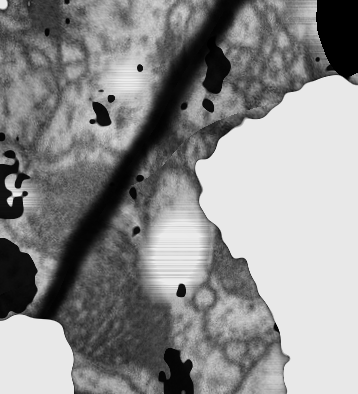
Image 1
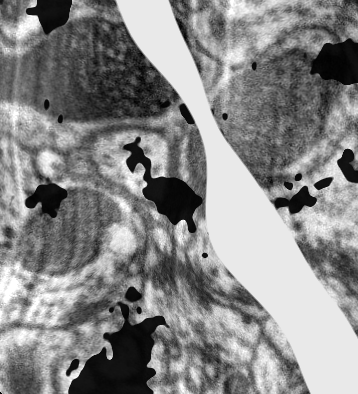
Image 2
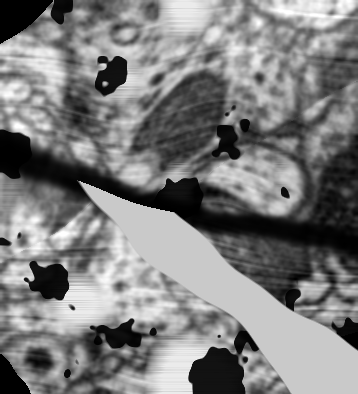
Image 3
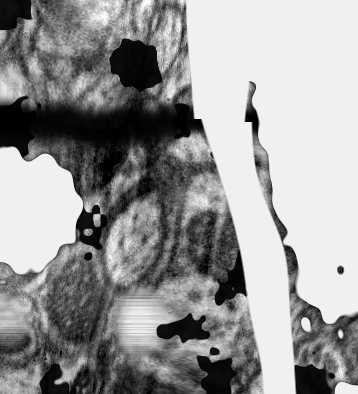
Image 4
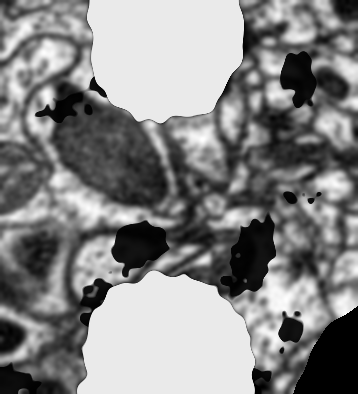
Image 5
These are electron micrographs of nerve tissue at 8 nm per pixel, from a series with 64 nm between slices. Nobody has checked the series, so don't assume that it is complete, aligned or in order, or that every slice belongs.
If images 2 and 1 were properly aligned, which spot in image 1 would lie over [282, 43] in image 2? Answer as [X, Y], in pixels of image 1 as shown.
[29, 241]

